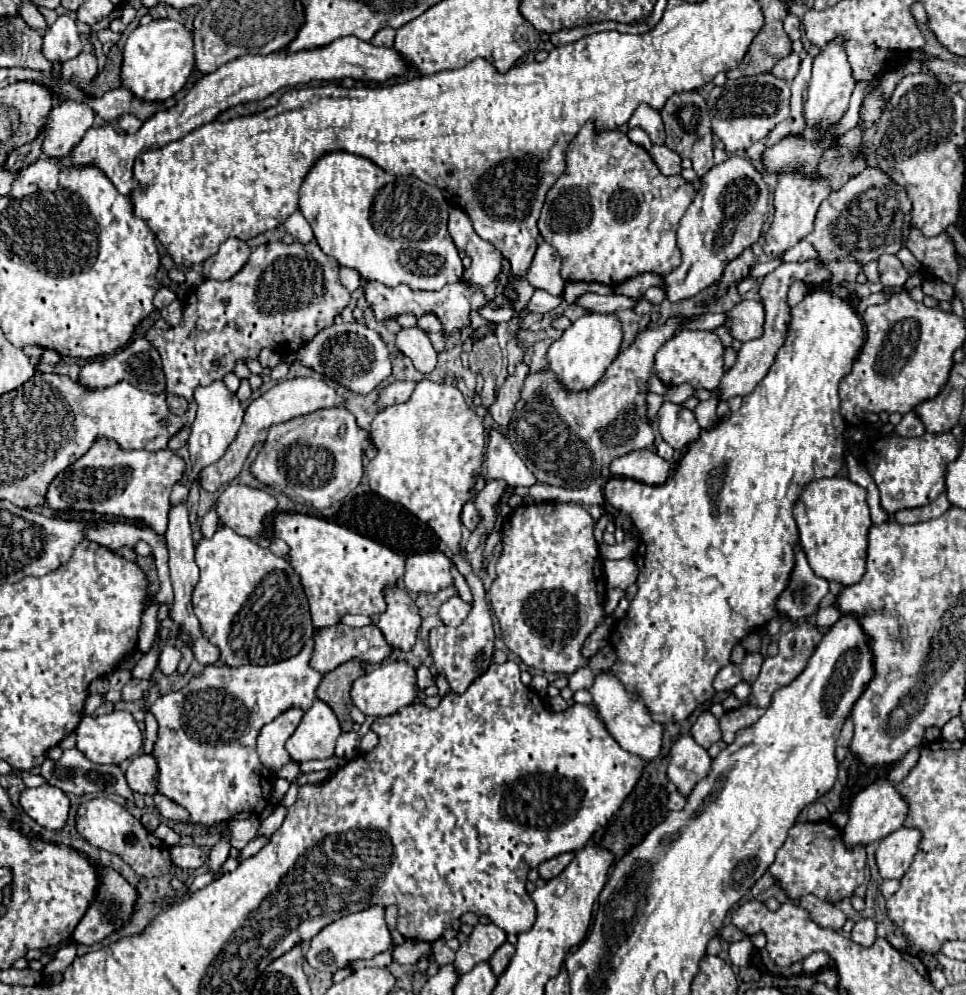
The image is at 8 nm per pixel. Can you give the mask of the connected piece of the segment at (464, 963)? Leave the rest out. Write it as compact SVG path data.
M478 923L472 935L456 951L454 967L458 969L460 975L468 973L476 963L488 961L492 953L504 943L506 943L506 933L500 927L496 927L494 923L488 923L488 925Z

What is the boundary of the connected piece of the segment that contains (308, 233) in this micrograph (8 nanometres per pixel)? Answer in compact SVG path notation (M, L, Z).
M300 211L292 213L286 221L284 221L284 229L294 237L294 241L298 243L310 243L314 239L312 227L310 223L304 219L304 215Z

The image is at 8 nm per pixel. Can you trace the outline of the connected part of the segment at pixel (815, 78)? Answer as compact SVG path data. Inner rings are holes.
M836 37L828 45L824 45L814 57L812 79L808 85L808 99L804 103L806 125L808 127L828 127L830 123L836 123L848 109L848 101L854 91L854 85L856 85L856 79L852 77L852 67L844 51L844 37Z

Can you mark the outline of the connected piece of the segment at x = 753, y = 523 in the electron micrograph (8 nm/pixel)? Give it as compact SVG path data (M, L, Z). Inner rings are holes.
M812 291L808 293L794 309L792 309L792 321L788 327L788 337L784 341L784 345L778 349L776 359L770 367L770 371L766 373L766 377L756 385L756 389L752 393L748 393L744 397L744 403L738 411L734 411L726 421L718 423L712 429L704 429L700 433L700 439L694 441L688 451L684 453L682 461L678 463L674 475L662 483L662 485L646 485L634 479L624 479L624 477L612 477L606 481L604 485L604 497L608 499L610 505L614 505L618 511L628 513L632 521L638 529L640 543L634 555L634 559L640 568L638 575L638 593L634 597L634 601L630 603L628 615L624 615L622 619L616 621L612 635L610 635L610 643L616 649L616 661L614 665L608 669L610 675L614 675L622 685L626 685L626 691L636 695L648 709L650 717L656 723L672 723L672 721L684 721L698 705L702 705L704 701L710 701L714 697L714 687L712 687L712 679L714 675L726 667L730 663L730 653L732 647L746 637L756 625L766 625L774 615L774 603L778 599L778 595L782 593L782 589L788 583L790 571L794 567L794 543L798 541L798 529L796 529L796 521L792 517L792 509L794 503L798 501L798 497L802 495L804 487L810 481L822 479L822 477L834 477L844 461L844 419L836 417L840 411L840 397L838 397L838 383L842 379L842 375L850 373L850 367L854 363L854 357L858 355L860 347L864 343L864 327L862 321L858 317L858 313L840 297L834 297L828 291Z

